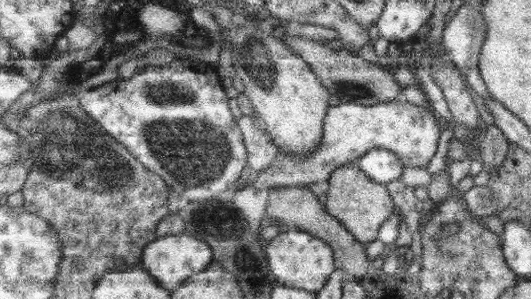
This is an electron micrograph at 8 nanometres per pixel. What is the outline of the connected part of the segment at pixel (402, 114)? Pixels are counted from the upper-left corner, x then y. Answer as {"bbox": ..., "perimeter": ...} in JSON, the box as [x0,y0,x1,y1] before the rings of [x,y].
{"bbox":[252,98,442,191],"perimeter":[[[403,98],[373,106],[340,103],[329,107],[325,119],[325,137],[315,152],[305,156],[281,153],[283,160],[279,167],[275,171],[270,168],[260,170],[252,187],[272,191],[278,187],[307,187],[311,183],[326,181],[334,170],[345,163],[356,162],[374,148],[393,151],[405,166],[426,168],[438,151],[442,130],[438,115],[431,108],[414,105]]]}

